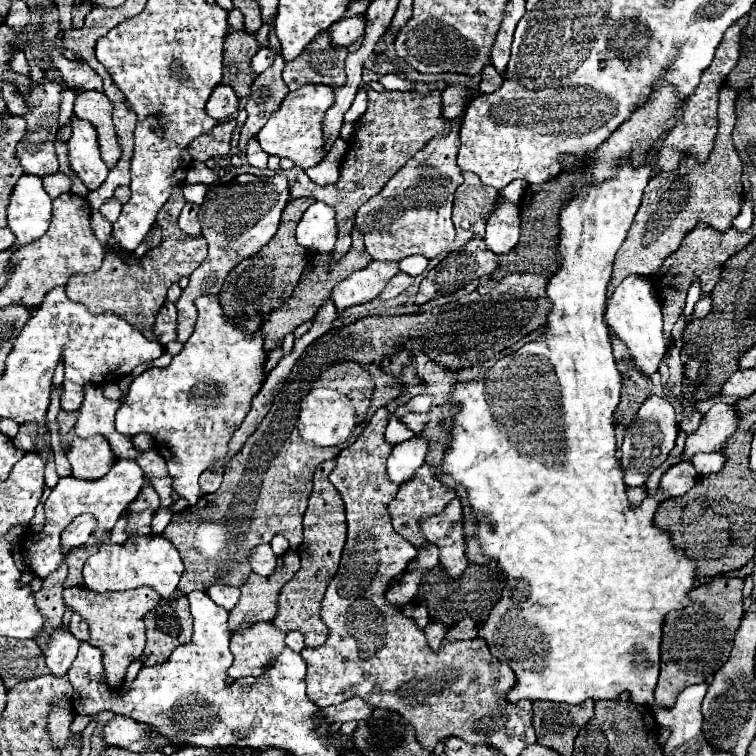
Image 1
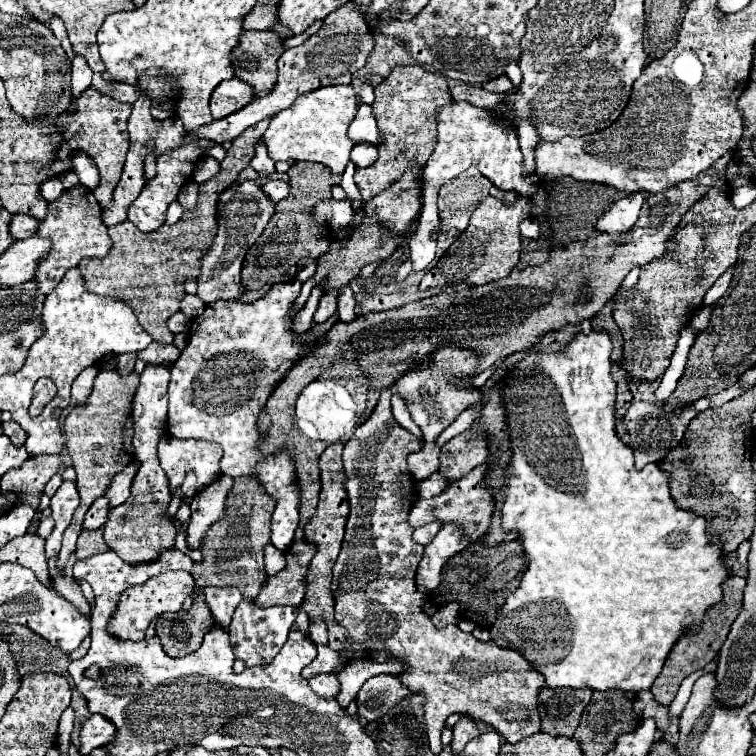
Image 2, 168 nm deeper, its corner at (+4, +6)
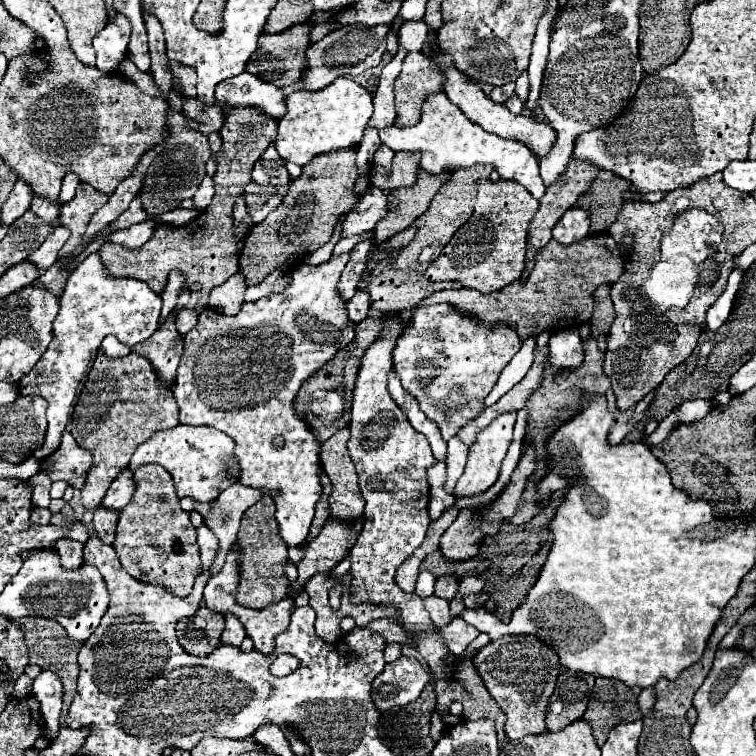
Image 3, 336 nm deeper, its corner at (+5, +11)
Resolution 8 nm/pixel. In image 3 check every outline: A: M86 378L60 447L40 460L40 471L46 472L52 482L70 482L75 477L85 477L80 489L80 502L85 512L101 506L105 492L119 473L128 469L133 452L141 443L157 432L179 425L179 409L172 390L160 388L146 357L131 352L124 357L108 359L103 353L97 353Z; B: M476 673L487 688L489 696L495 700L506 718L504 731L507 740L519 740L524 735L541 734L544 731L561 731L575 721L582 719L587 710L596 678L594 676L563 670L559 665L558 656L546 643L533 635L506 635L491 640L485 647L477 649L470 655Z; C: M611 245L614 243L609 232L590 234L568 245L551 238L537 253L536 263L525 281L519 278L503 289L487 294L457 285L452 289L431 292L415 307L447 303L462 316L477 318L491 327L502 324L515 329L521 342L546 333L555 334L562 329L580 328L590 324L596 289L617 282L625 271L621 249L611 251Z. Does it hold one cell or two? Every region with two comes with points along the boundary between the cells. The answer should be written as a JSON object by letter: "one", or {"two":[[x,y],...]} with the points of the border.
{"A":{"two":[[69,429],[74,440],[91,457],[91,463],[86,470],[85,477]]},"B":{"two":[[563,670],[556,676],[554,687],[547,702],[544,719],[546,729]]},"C":"one"}

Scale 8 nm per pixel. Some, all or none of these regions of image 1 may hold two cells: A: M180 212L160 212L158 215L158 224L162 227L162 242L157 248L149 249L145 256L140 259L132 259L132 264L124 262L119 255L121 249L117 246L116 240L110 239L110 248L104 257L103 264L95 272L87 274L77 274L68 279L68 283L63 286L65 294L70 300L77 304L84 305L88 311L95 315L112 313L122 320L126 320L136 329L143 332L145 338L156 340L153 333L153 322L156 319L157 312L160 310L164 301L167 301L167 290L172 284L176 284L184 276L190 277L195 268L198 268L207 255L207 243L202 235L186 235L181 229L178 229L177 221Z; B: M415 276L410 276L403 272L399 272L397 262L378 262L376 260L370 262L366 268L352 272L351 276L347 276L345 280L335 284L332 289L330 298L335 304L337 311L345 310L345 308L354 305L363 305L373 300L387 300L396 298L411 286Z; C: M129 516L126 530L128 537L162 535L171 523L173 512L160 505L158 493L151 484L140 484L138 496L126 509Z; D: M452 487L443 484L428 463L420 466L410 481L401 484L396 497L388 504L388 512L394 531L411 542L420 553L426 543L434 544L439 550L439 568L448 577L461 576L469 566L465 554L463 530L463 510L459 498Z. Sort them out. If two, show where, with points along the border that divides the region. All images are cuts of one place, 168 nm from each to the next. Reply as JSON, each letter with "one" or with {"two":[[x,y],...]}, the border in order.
{"A":"one","B":{"two":[[398,270],[386,282],[378,295],[379,298]]},"C":{"two":[[161,506],[152,516],[150,522],[151,534]]},"D":{"two":[[455,497],[438,513],[424,519],[420,523],[420,531],[427,542]]}}

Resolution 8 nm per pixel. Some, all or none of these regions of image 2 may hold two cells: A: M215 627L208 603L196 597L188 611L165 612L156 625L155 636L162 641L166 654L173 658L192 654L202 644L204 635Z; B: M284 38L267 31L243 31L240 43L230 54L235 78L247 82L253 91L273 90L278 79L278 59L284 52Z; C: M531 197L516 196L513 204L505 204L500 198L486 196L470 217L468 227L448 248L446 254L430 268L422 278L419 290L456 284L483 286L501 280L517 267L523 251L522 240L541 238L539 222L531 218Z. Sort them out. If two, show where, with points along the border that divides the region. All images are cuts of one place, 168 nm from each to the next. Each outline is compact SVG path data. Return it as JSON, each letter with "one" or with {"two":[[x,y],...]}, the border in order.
{"A":"one","B":"one","C":{"two":[[530,217],[528,216],[519,225],[519,232],[523,239]]}}

